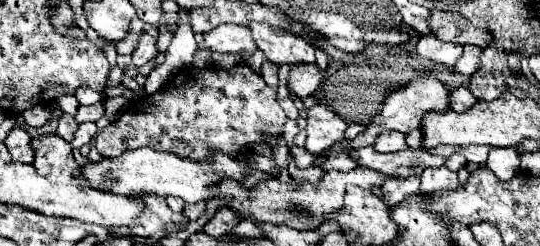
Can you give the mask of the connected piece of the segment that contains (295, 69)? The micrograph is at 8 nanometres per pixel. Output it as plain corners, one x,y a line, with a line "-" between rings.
293,64
289,74
289,86
299,98
311,96
323,80
323,76
325,70
319,70
317,64

